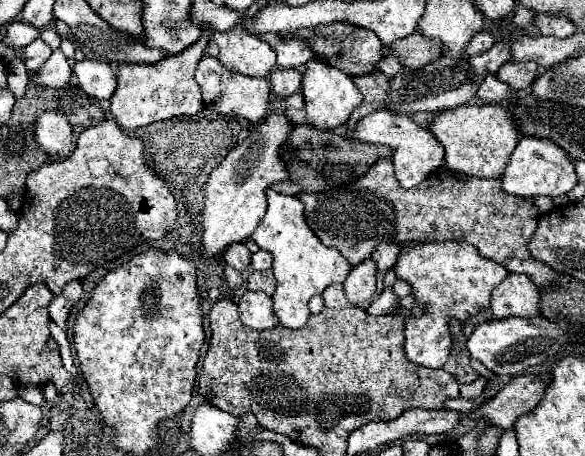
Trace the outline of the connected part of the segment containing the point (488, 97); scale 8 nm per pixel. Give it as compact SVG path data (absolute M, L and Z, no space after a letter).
M487 74L477 90L477 98L485 104L499 104L503 98L511 98L511 94L517 94L517 90L511 90L505 82L499 82L495 74Z

